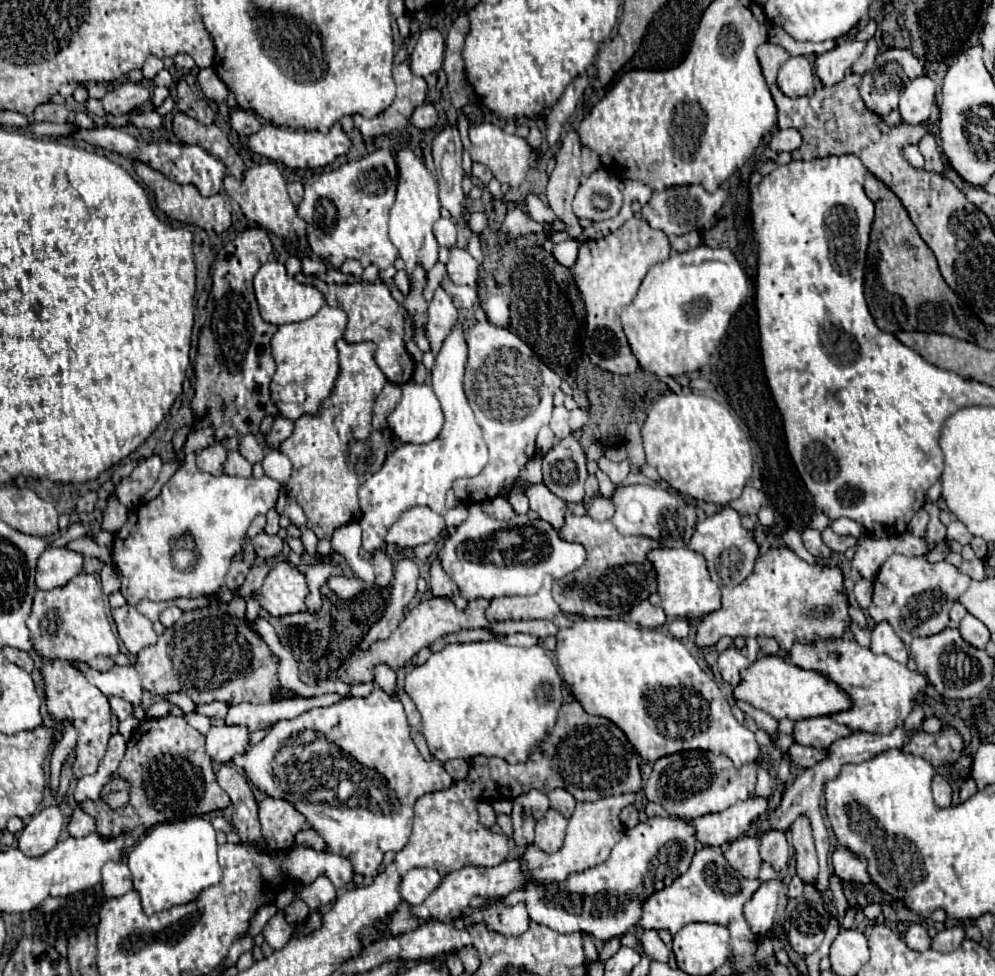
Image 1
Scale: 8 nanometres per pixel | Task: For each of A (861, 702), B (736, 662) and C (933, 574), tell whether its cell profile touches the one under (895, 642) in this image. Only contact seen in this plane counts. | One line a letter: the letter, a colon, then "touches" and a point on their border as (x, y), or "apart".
A: touches (887, 656)
B: apart
C: touches (894, 631)

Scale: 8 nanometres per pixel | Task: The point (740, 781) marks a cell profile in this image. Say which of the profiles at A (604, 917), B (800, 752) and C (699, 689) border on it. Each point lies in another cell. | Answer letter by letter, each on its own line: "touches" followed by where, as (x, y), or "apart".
A: touches (679, 817)
B: apart
C: touches (710, 751)

